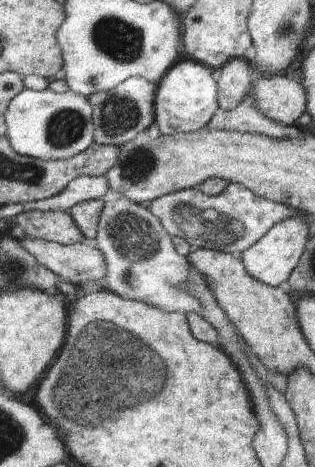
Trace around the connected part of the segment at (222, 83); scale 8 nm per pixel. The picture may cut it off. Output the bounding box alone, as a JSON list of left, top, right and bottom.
[216,57,253,110]

